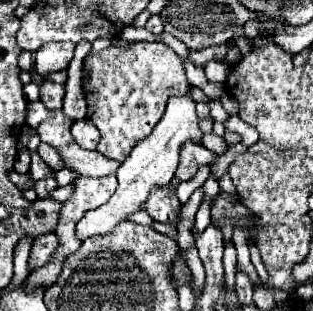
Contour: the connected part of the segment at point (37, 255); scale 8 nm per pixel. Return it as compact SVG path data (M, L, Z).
M46 234L42 238L34 238L32 248L30 248L30 258L28 258L28 272L32 272L38 266L44 266L50 260L54 246L56 246L56 234Z

